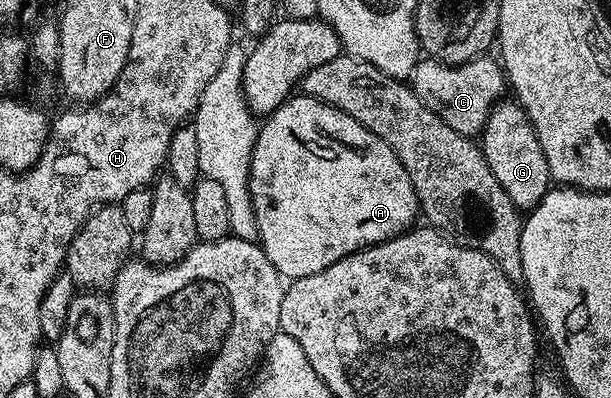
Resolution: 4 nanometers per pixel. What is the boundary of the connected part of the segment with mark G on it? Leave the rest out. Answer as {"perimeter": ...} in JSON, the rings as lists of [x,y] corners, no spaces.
{"perimeter":[[[501,99],[493,108],[482,133],[482,151],[494,178],[498,178],[498,186],[506,190],[506,198],[510,198],[516,208],[531,210],[542,202],[553,183],[552,175],[546,166],[546,154],[542,154],[542,142],[538,142],[530,118],[515,99]]]}

